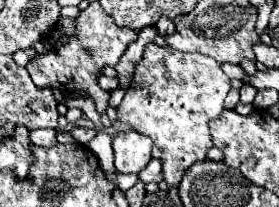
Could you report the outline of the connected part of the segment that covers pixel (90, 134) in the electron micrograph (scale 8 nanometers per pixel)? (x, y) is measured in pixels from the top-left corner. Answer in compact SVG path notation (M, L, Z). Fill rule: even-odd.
M73 127L73 129L71 129L71 137L73 137L77 143L87 145L87 143L95 137L95 131L89 129L89 127Z

